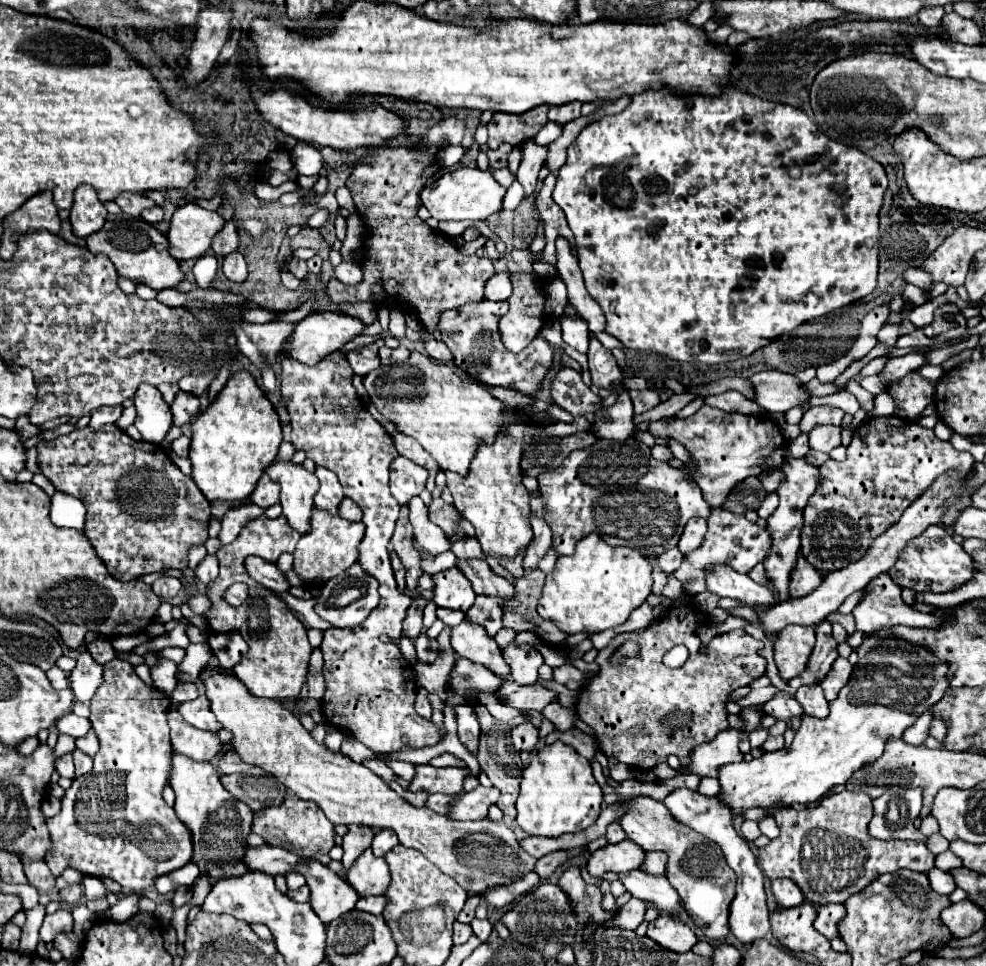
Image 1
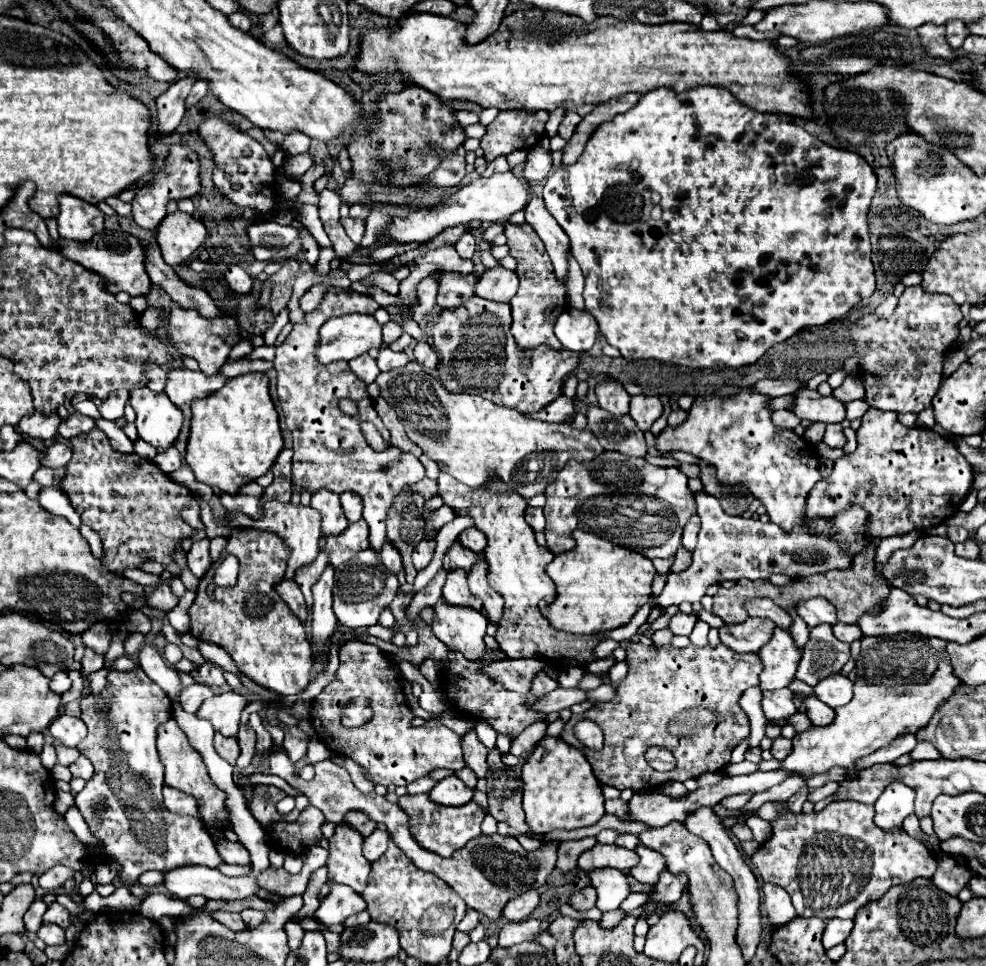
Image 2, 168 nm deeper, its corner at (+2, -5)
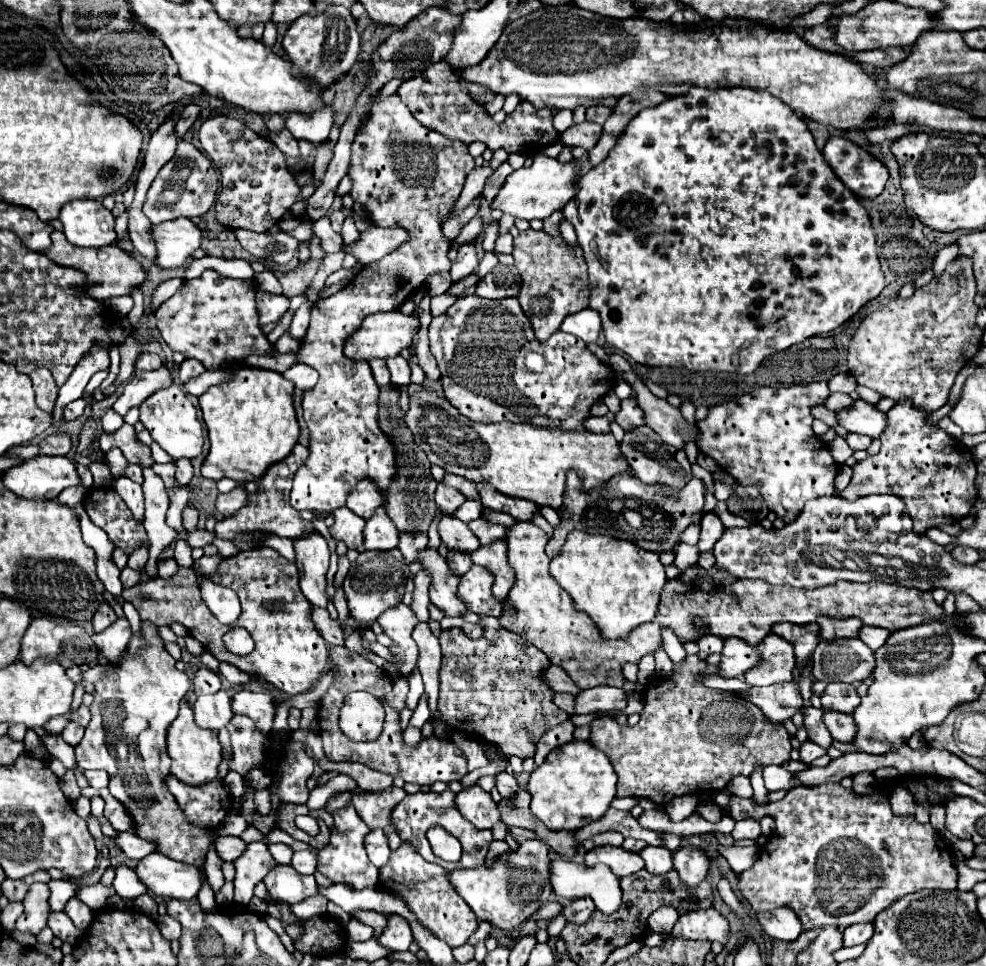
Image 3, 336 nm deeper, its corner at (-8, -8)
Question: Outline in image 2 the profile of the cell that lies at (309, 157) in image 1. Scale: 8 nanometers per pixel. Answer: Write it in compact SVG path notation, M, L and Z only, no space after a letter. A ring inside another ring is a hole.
M292 131L286 135L282 149L286 151L286 155L298 155L298 153L306 153L310 147L310 139L308 135L300 135L300 131Z

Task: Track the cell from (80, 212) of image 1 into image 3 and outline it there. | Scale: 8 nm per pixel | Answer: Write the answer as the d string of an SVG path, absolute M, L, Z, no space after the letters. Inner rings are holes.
M72 200L60 210L68 242L80 248L102 248L116 240L114 216L100 200Z

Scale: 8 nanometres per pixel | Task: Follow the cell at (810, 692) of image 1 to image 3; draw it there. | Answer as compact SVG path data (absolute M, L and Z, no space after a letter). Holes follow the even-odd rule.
M824 710L824 724L834 740L850 742L854 738L854 722L850 714L838 714L836 710Z

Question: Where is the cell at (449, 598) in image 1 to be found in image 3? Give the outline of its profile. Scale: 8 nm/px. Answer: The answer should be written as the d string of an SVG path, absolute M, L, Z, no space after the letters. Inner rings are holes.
M472 566L458 584L458 598L470 606L470 612L484 616L500 616L502 604L492 596L492 574L482 566Z

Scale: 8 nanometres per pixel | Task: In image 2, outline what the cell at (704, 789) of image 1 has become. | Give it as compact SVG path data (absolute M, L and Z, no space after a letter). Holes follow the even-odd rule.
M742 793L742 795L730 795L730 797L724 797L720 803L726 807L726 809L740 809L740 807L744 807L748 801L750 801L750 797L752 797L754 793Z

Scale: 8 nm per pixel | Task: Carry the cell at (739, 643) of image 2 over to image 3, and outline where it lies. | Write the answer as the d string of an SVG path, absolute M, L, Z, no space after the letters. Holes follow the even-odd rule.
M736 636L726 638L724 650L722 650L722 660L720 660L720 676L724 676L724 678L742 676L758 660L760 660L758 646L752 646Z

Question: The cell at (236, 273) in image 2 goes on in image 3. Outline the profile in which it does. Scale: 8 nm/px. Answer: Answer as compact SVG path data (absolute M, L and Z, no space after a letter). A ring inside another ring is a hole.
M256 290L256 302L258 302L258 316L260 316L260 326L276 322L290 306L286 296L280 294L270 294L264 290Z

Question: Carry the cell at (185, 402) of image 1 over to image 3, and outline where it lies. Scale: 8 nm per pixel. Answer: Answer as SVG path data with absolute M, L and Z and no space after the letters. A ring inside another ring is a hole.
M190 358L190 360L184 360L184 362L180 364L180 370L178 370L180 384L186 384L188 380L192 380L192 378L200 376L202 372L204 372L204 366L202 366L198 360L194 360L194 358Z

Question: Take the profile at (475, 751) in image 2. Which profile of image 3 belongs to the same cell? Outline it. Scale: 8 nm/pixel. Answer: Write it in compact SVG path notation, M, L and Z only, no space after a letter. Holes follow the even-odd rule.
M506 770L498 772L494 778L496 778L496 788L498 788L498 792L500 792L502 796L512 796L514 792L518 792L518 790L520 790L518 782L514 780L514 776L512 776L512 774L508 774Z

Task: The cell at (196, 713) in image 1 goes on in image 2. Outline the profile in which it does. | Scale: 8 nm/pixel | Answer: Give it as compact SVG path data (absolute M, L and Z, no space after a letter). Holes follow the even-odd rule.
M218 693L206 699L198 711L198 717L208 719L214 727L214 731L220 731L224 737L236 737L240 715L244 707L248 705L246 695L240 693Z

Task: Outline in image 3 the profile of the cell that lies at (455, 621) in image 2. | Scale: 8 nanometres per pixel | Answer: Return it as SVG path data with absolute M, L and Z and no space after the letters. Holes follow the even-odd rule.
M424 548L418 556L422 566L430 572L432 584L430 584L430 602L438 606L446 616L458 618L468 612L466 604L456 596L458 576L454 576L446 564L446 560L430 548Z

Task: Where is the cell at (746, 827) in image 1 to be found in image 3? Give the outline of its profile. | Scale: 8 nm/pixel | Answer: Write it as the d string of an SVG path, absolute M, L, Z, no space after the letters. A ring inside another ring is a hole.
M752 818L736 822L736 826L732 830L734 840L746 840L746 838L756 840L758 836L760 836L760 824L758 824L758 820L752 820Z

